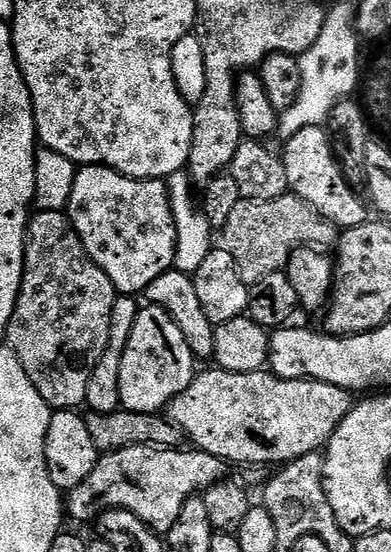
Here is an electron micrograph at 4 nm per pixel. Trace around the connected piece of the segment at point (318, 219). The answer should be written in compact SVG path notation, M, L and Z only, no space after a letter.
M286 193L283 197L275 197L271 201L255 201L242 199L231 217L227 217L227 225L223 229L225 235L224 250L235 257L235 265L239 269L239 277L250 285L258 283L276 271L284 271L291 253L297 247L316 245L321 249L329 249L339 238L338 228L327 222L315 208L307 205L303 197Z

